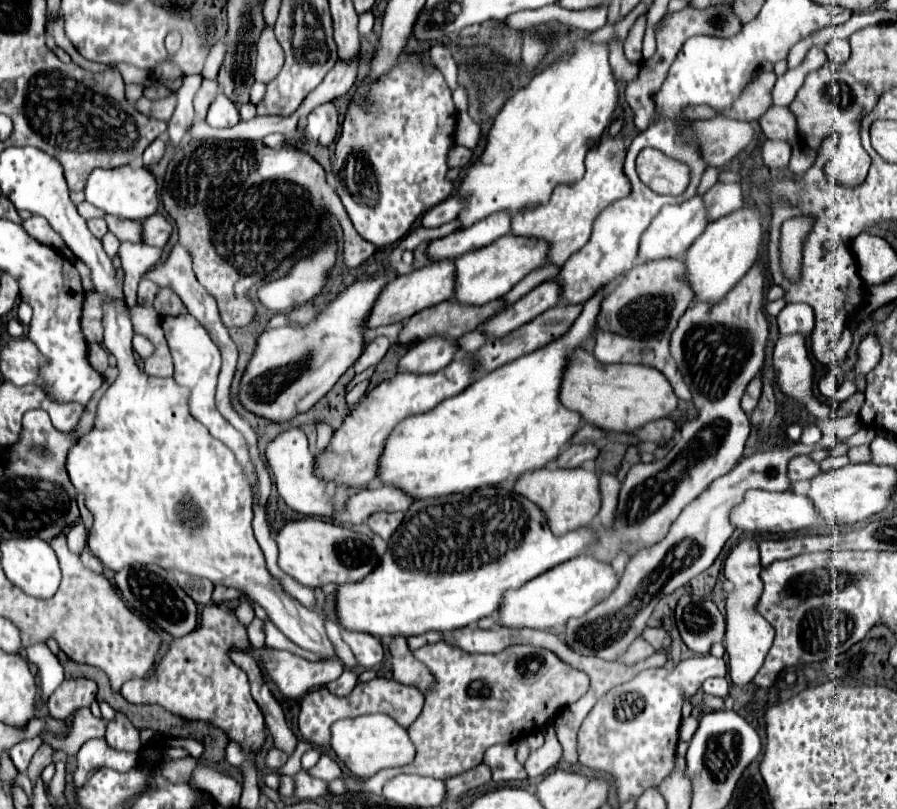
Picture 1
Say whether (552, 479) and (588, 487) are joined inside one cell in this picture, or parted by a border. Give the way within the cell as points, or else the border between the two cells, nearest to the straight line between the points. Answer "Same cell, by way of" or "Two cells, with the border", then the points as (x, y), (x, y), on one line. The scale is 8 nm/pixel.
Same cell, by way of (573, 479)

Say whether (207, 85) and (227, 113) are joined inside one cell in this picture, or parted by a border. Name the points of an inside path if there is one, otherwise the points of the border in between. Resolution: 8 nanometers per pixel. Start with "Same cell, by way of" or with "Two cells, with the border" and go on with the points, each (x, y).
Two cells, with the border (204, 120), (207, 116), (207, 111), (209, 110), (210, 104), (215, 100), (215, 97), (219, 93)

